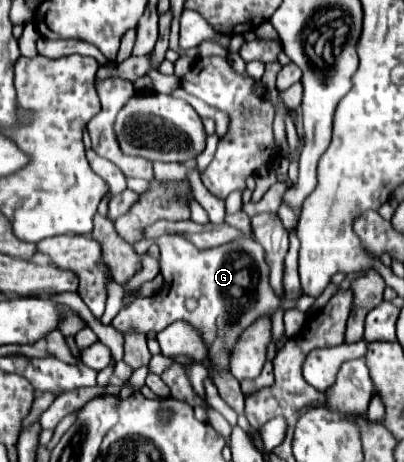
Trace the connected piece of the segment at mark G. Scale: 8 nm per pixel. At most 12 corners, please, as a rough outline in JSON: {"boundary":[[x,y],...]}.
{"boundary":[[161,236],[163,288],[123,306],[121,334],[189,322],[229,372],[245,328],[283,300],[251,238],[199,250]]}

